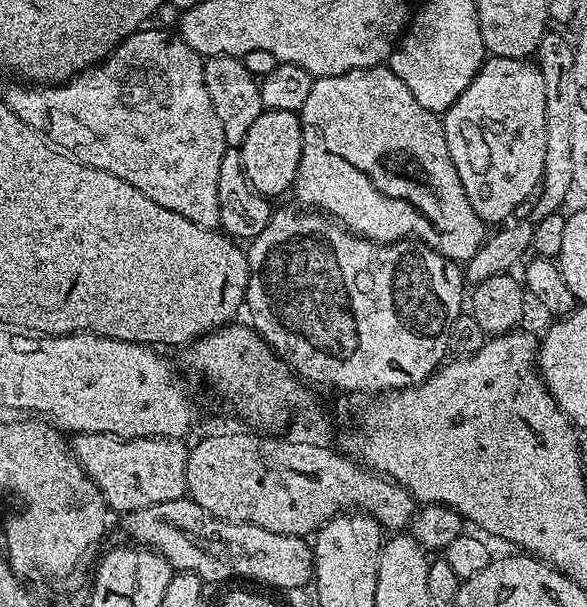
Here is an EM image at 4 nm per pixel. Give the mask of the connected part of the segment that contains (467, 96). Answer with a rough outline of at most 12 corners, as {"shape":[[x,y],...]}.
{"shape":[[484,59],[442,117],[473,210],[491,226],[536,195],[545,82]]}

